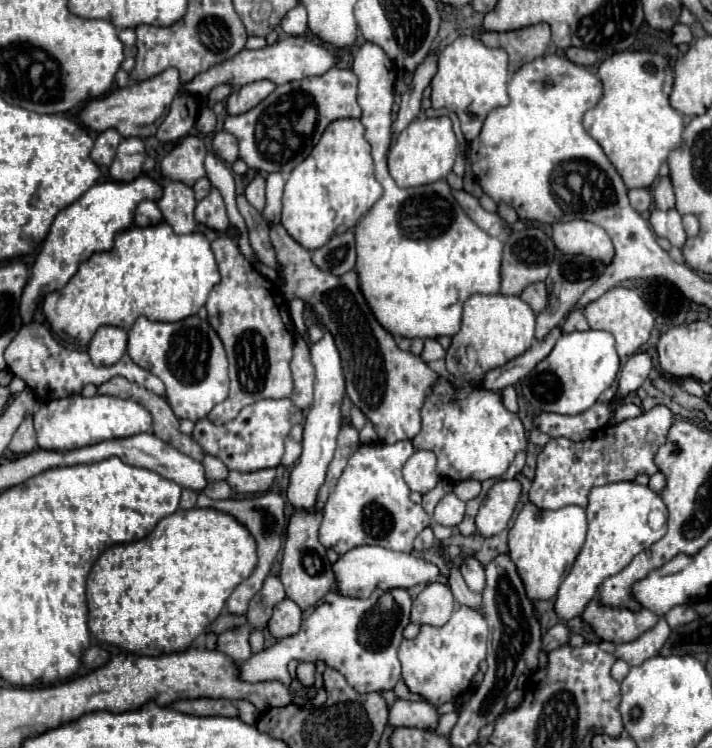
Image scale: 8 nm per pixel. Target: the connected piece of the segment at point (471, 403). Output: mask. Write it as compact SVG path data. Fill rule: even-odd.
M440 378L440 382L434 386L430 398L424 402L422 430L418 436L412 438L412 444L416 450L434 450L436 452L440 476L450 478L452 482L460 482L460 480L484 482L490 478L504 476L504 472L508 470L514 456L518 452L526 450L528 440L526 440L520 418L502 406L500 394L490 392L490 390L476 390L470 384L462 384L460 388L454 388L448 380Z

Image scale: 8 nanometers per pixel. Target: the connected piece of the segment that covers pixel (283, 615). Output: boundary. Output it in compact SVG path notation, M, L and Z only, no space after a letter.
M286 598L274 608L274 614L268 622L268 630L272 632L274 638L280 640L296 634L300 630L300 624L302 624L302 610L298 608L296 602Z

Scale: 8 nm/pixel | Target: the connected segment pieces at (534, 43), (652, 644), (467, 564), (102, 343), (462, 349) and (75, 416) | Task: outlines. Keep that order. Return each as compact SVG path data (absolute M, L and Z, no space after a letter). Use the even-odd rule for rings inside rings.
M540 22L512 32L482 32L480 40L486 46L504 48L510 56L510 74L514 74L520 66L546 52L550 44L550 26Z
M662 616L652 630L648 630L646 634L636 638L634 642L618 644L614 656L628 662L630 666L640 666L644 660L658 654L658 650L664 646L668 636L670 636L670 626L668 626L666 618Z
M468 556L464 560L464 564L460 566L460 572L462 572L462 576L464 576L464 580L466 580L470 590L474 590L474 592L482 592L484 590L484 584L486 584L484 566L476 558Z
M102 326L88 346L88 356L94 366L110 366L124 356L126 340L128 332L124 328Z
M474 294L464 302L462 328L446 350L446 370L466 382L478 382L488 370L524 354L534 342L534 312L520 296Z
M72 394L68 398L50 400L34 414L34 428L38 434L38 446L44 450L74 450L92 446L112 438L128 438L134 434L152 430L150 412L134 400L124 400L118 396L102 396L96 394L92 398L84 398L80 394Z

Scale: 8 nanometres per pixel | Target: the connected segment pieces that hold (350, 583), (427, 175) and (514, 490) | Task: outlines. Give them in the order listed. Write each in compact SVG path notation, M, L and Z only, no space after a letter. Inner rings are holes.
M358 546L346 554L342 554L334 564L332 572L336 576L336 592L350 598L368 598L374 590L392 590L392 588L410 588L414 584L428 584L428 582L444 582L448 578L440 574L434 564L414 558L412 554L402 554L394 550L386 550L380 546Z
M448 116L440 118L416 118L396 140L388 154L388 170L394 182L402 188L424 186L430 182L438 182L448 176L452 164L456 160L458 142L452 130L452 120Z
M498 480L486 494L484 504L476 516L478 534L484 538L500 534L520 500L520 482L518 480Z

